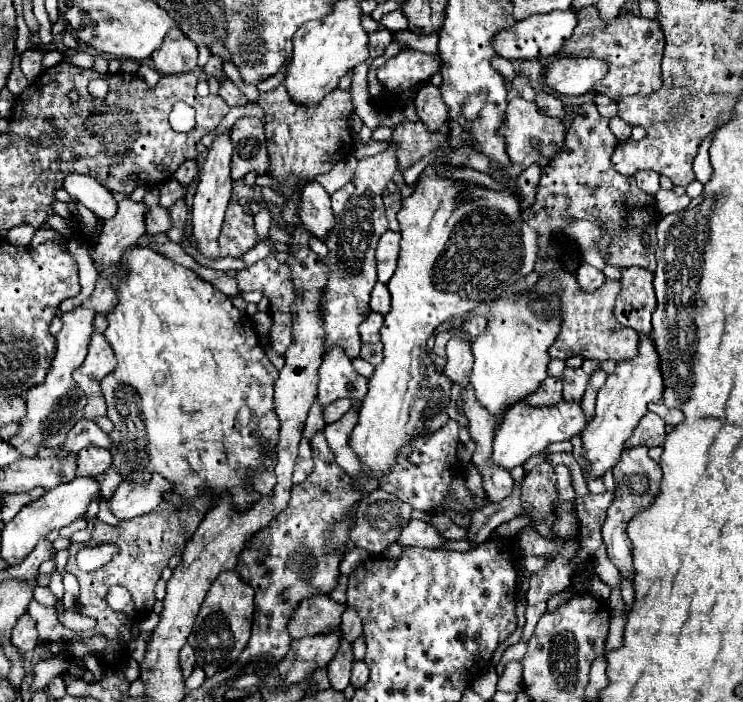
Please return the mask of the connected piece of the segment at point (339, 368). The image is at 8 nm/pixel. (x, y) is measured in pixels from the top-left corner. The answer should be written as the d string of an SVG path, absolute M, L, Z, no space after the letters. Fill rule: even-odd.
M333 348L323 356L317 388L317 402L321 404L321 408L325 408L339 398L363 400L367 394L367 378L355 372L351 360L341 348Z

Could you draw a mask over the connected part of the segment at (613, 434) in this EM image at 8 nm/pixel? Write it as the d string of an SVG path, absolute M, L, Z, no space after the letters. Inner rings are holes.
M639 338L639 356L619 362L615 374L607 376L605 386L597 394L595 418L581 432L585 458L591 464L591 476L603 476L609 468L617 464L621 452L625 450L625 440L633 434L639 420L645 416L647 404L661 402L661 392L663 380L653 342L649 338Z

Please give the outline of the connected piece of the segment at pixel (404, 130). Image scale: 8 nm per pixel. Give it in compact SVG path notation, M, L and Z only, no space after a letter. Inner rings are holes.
M403 120L401 124L395 126L393 140L397 140L397 144L399 144L399 154L397 154L399 170L405 172L423 156L445 146L447 134L445 132L429 132L427 126L421 122Z

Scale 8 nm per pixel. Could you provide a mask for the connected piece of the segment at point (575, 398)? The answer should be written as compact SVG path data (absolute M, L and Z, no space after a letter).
M565 368L563 372L563 398L567 402L579 402L585 394L589 382L589 374L581 368Z

